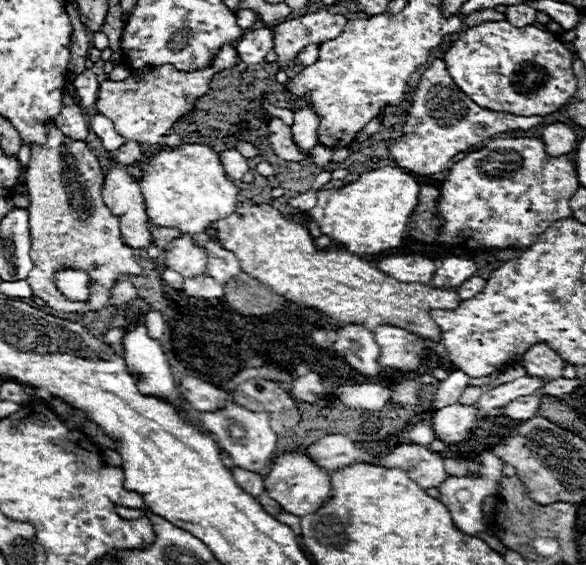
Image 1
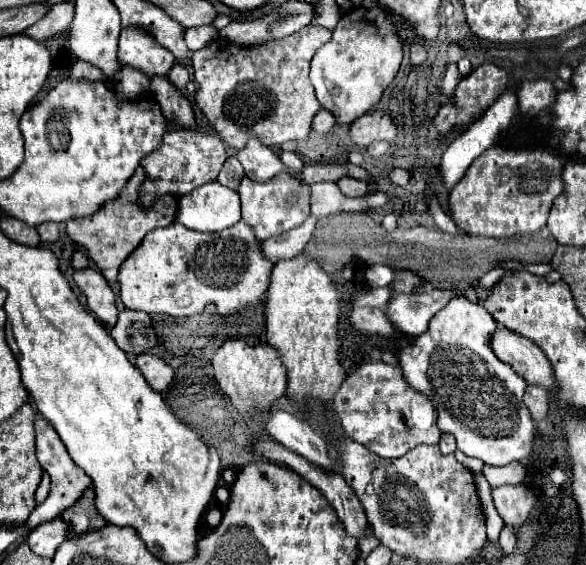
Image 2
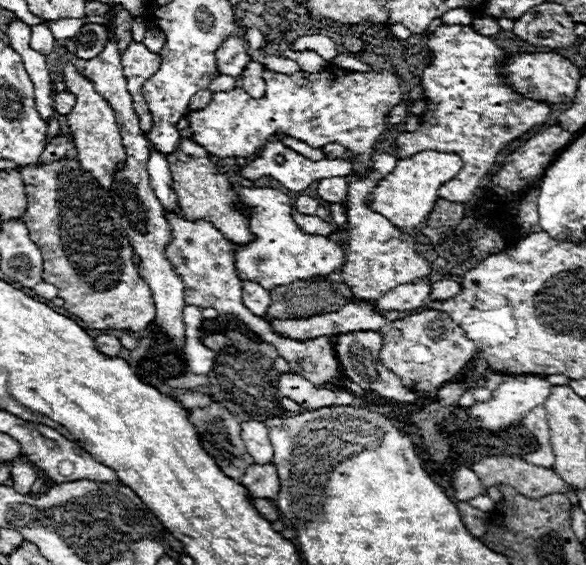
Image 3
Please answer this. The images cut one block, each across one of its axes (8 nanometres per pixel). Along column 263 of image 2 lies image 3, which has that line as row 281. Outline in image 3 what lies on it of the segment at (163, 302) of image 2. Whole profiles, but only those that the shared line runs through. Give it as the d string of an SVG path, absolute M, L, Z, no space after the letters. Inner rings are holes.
M270 186L238 187L236 194L242 200L242 206L246 206L244 212L248 216L248 228L254 234L254 240L250 240L248 244L234 246L234 268L236 268L238 278L258 282L262 288L272 290L278 286L288 286L298 280L310 280L314 276L328 276L344 264L344 252L336 242L332 242L326 236L306 234L298 228L298 224L292 218L292 210L294 210L292 200L282 190L276 190Z

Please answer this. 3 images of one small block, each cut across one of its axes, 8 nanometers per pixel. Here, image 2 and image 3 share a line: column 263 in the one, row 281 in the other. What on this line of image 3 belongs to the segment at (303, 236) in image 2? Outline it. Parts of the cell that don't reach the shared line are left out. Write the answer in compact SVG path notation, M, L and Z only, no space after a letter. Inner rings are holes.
M242 280L242 300L244 300L244 306L258 316L266 316L268 306L272 302L270 292L250 280Z

